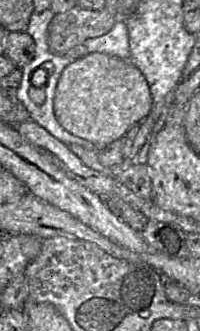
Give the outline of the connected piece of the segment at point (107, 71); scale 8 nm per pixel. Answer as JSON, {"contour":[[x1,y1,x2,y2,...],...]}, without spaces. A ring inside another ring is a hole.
{"contour":[[89,53,66,66,57,82,53,111,69,133,101,150,119,140,150,113,152,97,142,72,130,61,105,53]]}

